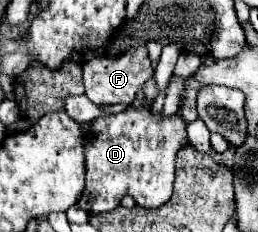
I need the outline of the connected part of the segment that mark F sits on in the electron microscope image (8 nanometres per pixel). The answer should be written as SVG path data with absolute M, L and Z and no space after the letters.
M145 46L129 48L129 50L121 52L121 54L117 54L115 58L109 58L107 54L103 54L103 56L93 58L93 60L83 64L85 94L97 106L133 104L135 94L143 88L143 84L151 78L151 74L153 74L153 66L151 66L151 60L147 56L147 48Z

